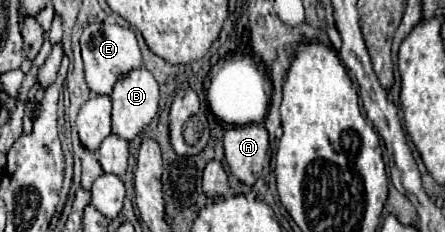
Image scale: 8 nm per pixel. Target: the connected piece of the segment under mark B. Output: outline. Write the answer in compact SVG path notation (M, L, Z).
M147 68L121 76L111 92L113 132L123 140L133 140L157 114L159 86Z

